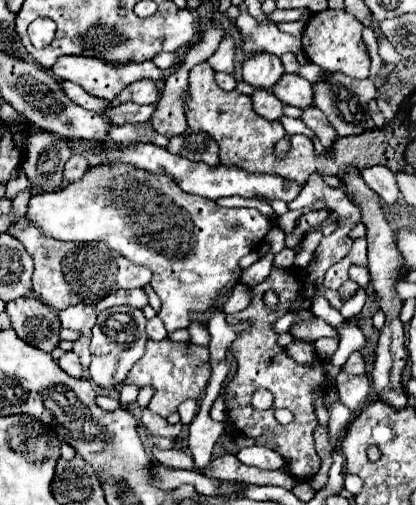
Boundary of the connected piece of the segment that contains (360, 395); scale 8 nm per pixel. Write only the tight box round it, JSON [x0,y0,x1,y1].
[336,370,370,410]

